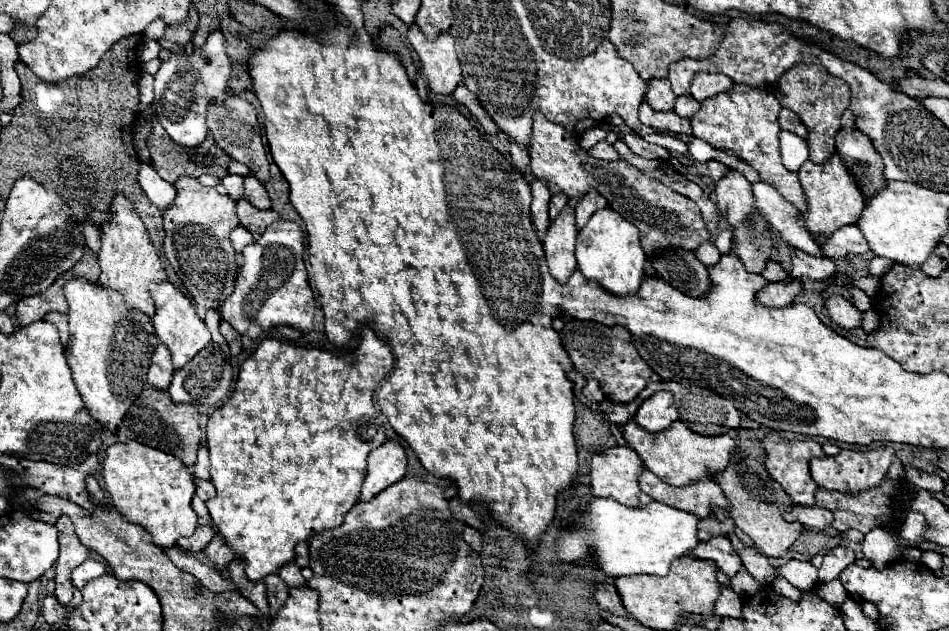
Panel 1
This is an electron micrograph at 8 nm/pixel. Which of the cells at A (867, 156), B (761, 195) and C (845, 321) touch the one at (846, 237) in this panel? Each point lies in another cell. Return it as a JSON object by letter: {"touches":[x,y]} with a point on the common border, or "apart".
{"A":"apart","B":{"touches":[820,249]},"C":"apart"}

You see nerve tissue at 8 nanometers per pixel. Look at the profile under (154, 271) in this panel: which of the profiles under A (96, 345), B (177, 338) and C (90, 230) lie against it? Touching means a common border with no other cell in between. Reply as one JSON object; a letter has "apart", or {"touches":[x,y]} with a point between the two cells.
{"A":{"touches":[123,299]},"B":{"touches":[151,293]},"C":{"touches":[99,239]}}

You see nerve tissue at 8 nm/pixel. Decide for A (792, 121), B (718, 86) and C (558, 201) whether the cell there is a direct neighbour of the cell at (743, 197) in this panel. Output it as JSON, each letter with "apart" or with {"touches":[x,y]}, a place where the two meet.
{"A":"apart","B":"apart","C":"apart"}

